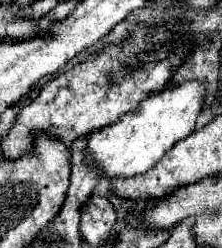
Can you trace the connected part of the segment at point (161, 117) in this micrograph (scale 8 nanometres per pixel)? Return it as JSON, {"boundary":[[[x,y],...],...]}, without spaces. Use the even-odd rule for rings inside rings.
{"boundary":[[[197,81],[153,93],[139,103],[137,111],[123,115],[115,125],[93,131],[87,139],[85,159],[89,159],[97,173],[107,181],[115,177],[133,177],[149,171],[149,167],[159,163],[159,159],[169,151],[169,147],[173,147],[173,143],[185,139],[193,131],[195,121],[201,113],[203,97],[205,89]]]}

